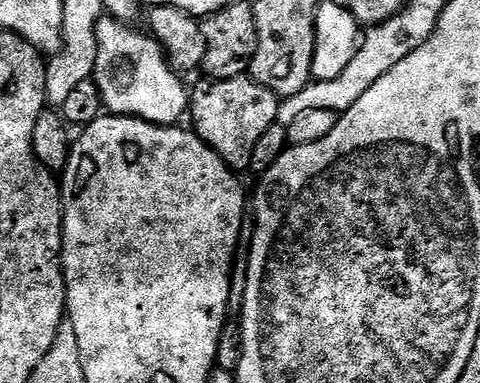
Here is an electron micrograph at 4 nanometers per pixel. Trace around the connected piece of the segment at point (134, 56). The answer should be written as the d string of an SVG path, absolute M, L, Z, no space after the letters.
M113 17L101 18L96 27L98 57L94 82L104 98L104 106L113 115L145 119L147 123L176 125L190 107L190 91L173 71L168 56L151 34L143 35L132 25Z

